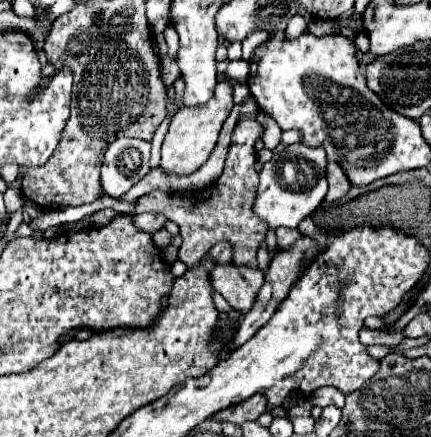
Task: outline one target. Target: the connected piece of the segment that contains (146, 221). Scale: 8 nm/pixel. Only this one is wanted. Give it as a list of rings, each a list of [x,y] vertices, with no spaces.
[[[145,212],[145,214],[137,214],[135,216],[135,224],[137,228],[141,228],[143,232],[149,232],[149,234],[155,234],[157,230],[165,228],[165,216],[161,214],[155,214],[155,212]]]

